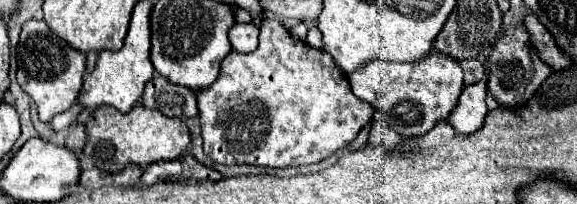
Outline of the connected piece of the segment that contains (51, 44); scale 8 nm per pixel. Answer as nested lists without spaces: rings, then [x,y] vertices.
[[[28,20],[22,26],[16,62],[18,84],[36,102],[38,118],[42,122],[50,122],[56,114],[68,110],[78,100],[82,76],[86,70],[86,54],[76,48],[70,48],[68,42],[62,42],[62,38],[58,38],[44,20]]]

